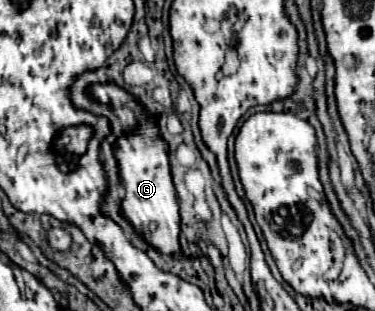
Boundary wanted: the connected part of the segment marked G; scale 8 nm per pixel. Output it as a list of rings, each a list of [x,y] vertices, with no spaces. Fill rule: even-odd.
[[[114,83],[106,85],[92,85],[90,93],[96,101],[108,103],[114,109],[126,105],[136,113],[138,127],[132,135],[120,137],[116,141],[116,159],[120,167],[120,177],[126,187],[126,195],[122,199],[122,213],[124,217],[146,237],[146,241],[156,247],[164,255],[172,255],[180,251],[178,235],[180,235],[180,215],[178,215],[178,199],[174,193],[172,185],[172,175],[170,175],[170,163],[168,163],[168,145],[166,141],[158,135],[158,127],[154,123],[154,117],[144,111],[144,107],[124,89],[120,89]],[[150,221],[158,223],[158,229],[148,233],[146,225]]]

